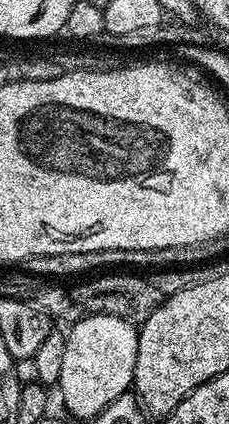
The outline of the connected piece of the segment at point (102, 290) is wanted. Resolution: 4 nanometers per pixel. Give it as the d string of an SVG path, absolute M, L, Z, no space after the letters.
M119 272L117 276L103 276L83 284L75 284L69 288L65 286L42 287L39 295L40 309L57 319L72 324L83 319L87 314L105 314L119 316L134 324L144 322L147 316L155 312L155 308L162 305L165 299L153 283L145 278L133 276L131 272Z

